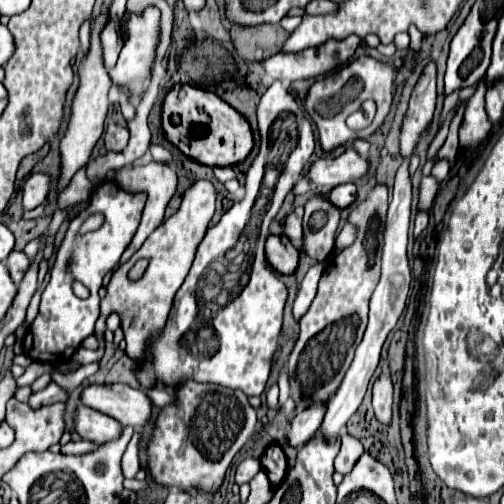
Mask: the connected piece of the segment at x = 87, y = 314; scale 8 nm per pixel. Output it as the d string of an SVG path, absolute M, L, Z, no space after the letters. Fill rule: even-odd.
M103 182L97 188L97 194L91 198L91 204L85 212L81 212L77 218L71 220L69 230L65 234L63 244L57 250L57 260L51 270L49 282L43 290L39 314L31 328L27 330L27 336L23 340L23 352L37 360L37 362L49 362L53 366L65 364L73 358L79 344L95 332L95 322L99 316L99 288L103 284L105 274L119 262L123 250L131 242L131 238L137 232L141 210L145 206L145 194L127 194L119 184L115 182ZM93 214L103 214L105 222L99 230L89 232L85 236L79 236L79 226ZM79 280L89 288L89 298L81 300L73 296L71 282Z

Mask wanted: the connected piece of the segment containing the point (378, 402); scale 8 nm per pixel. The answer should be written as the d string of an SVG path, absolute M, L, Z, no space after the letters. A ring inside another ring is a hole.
M389 368L375 380L373 384L373 408L379 422L391 422L391 408L393 408L393 382Z

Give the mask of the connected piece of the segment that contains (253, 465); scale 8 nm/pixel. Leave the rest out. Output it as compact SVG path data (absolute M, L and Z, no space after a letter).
M245 458L245 460L237 466L235 482L237 482L237 484L245 484L245 482L249 482L259 470L261 470L261 462L259 462L257 458Z

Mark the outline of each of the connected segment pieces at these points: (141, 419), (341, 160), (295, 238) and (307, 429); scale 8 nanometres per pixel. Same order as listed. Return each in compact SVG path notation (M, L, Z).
M91 384L83 390L81 402L107 416L113 416L123 426L143 428L151 420L153 402L141 390L127 384Z
M347 148L341 156L333 160L331 158L317 160L307 176L311 178L311 190L317 192L359 180L367 176L367 172L369 172L369 160L359 156L353 148Z
M295 206L295 210L287 216L283 232L293 242L293 246L301 250L303 246L303 206Z
M315 402L309 408L301 410L293 420L291 420L291 430L289 430L289 444L291 446L299 446L299 444L307 444L309 438L313 438L319 428L321 428L321 420L325 416L325 402Z

